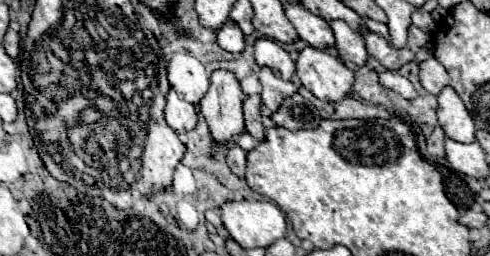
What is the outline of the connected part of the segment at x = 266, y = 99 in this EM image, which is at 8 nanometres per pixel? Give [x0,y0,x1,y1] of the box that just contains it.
[259,68,299,112]

